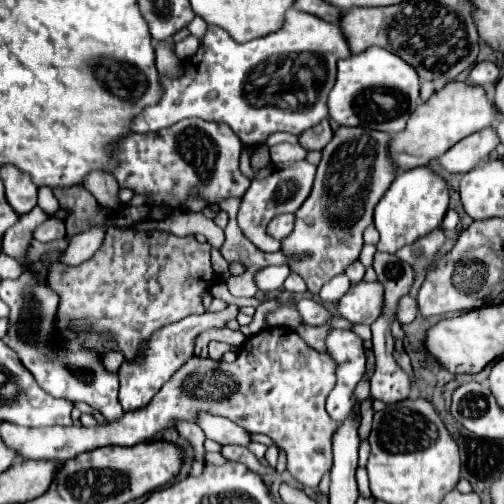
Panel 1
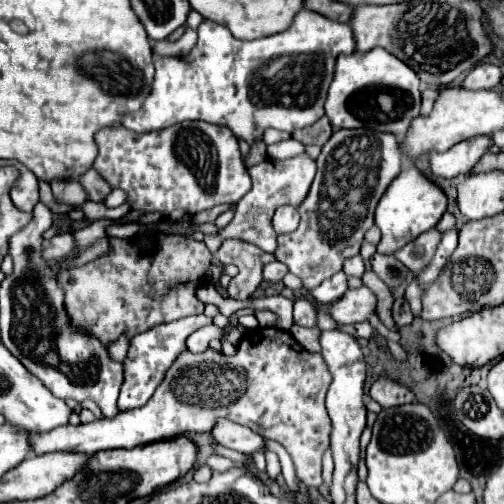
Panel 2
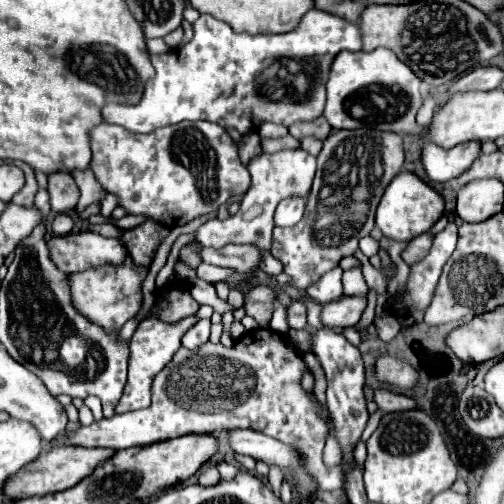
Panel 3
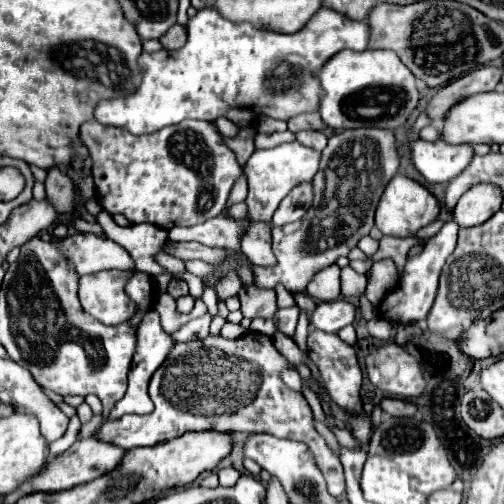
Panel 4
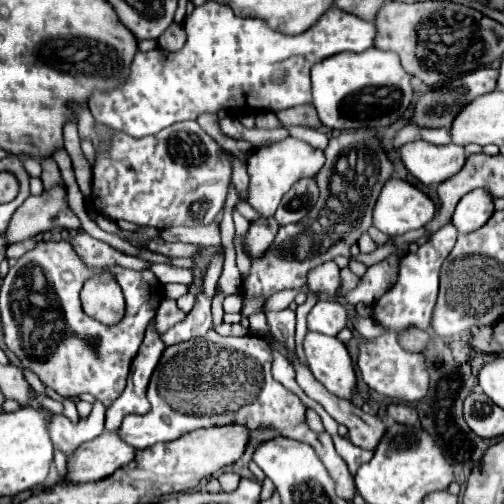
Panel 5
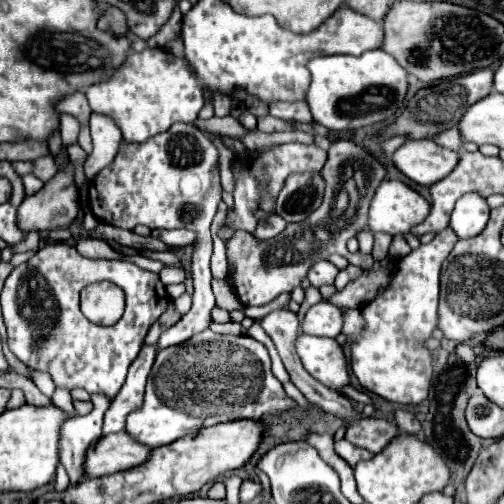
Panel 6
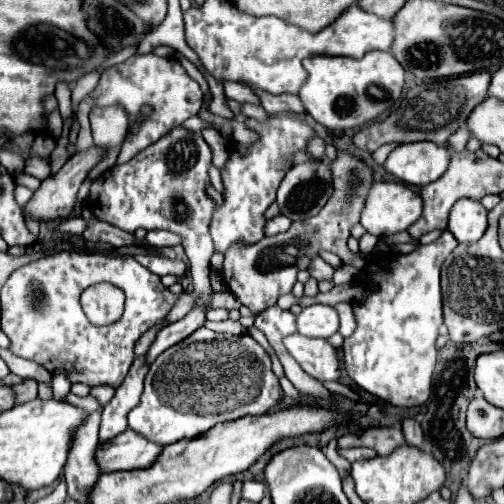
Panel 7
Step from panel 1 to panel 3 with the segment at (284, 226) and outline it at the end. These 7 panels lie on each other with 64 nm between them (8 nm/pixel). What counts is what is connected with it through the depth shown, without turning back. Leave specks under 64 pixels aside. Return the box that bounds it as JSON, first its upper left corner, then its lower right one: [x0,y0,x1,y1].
[274,198,304,228]

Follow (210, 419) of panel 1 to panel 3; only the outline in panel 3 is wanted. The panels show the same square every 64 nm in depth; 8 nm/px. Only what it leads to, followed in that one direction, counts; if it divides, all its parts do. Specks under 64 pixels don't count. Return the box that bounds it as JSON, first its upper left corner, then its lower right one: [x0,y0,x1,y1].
[228,428,318,496]

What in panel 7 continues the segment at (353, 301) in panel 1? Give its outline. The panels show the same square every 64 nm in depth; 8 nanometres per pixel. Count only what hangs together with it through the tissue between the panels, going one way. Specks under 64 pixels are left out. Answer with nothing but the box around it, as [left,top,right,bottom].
[298,304,338,338]

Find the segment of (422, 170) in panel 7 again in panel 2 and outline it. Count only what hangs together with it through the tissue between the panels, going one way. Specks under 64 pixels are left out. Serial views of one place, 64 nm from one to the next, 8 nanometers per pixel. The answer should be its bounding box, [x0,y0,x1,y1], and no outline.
[430,136,492,178]

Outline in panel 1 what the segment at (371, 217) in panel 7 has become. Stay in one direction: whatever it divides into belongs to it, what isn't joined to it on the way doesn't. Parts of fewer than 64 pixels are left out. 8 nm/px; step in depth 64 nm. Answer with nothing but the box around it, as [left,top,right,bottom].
[374,166,448,252]

